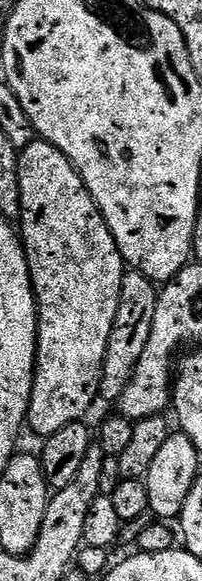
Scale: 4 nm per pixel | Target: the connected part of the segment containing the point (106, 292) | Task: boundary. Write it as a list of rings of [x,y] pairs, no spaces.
[[[40,143],[30,144],[20,150],[16,177],[17,192],[21,196],[21,225],[41,225],[33,237],[33,249],[25,249],[38,312],[37,361],[26,422],[41,439],[48,439],[80,422],[93,399],[96,400],[94,389],[102,376],[108,341],[115,327],[125,264],[110,229],[63,155]]]

